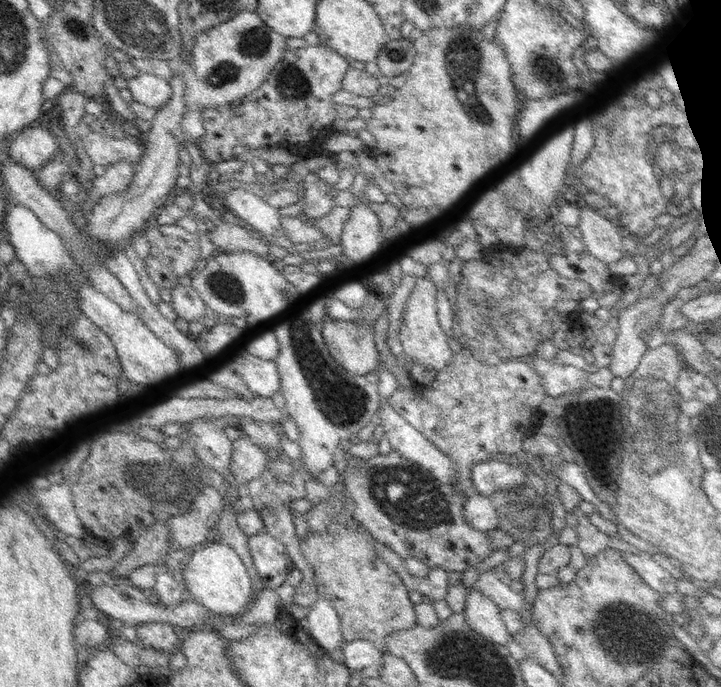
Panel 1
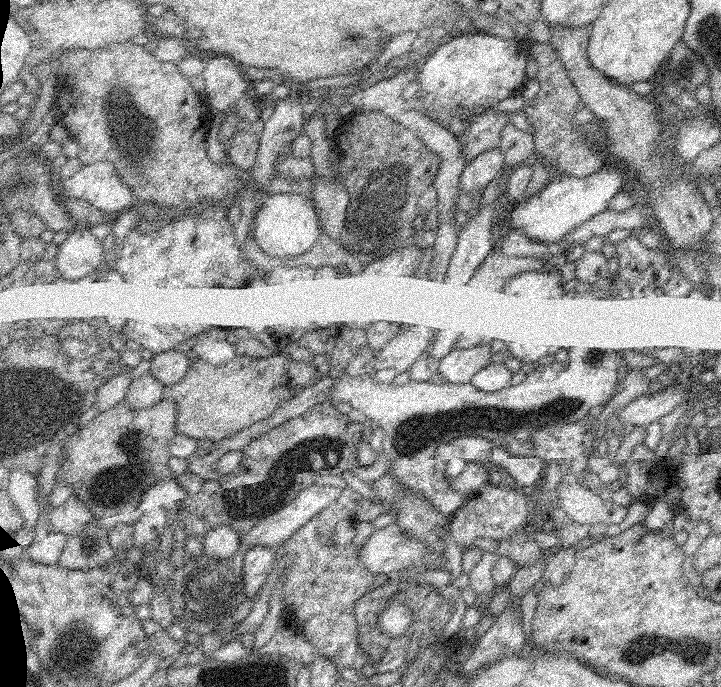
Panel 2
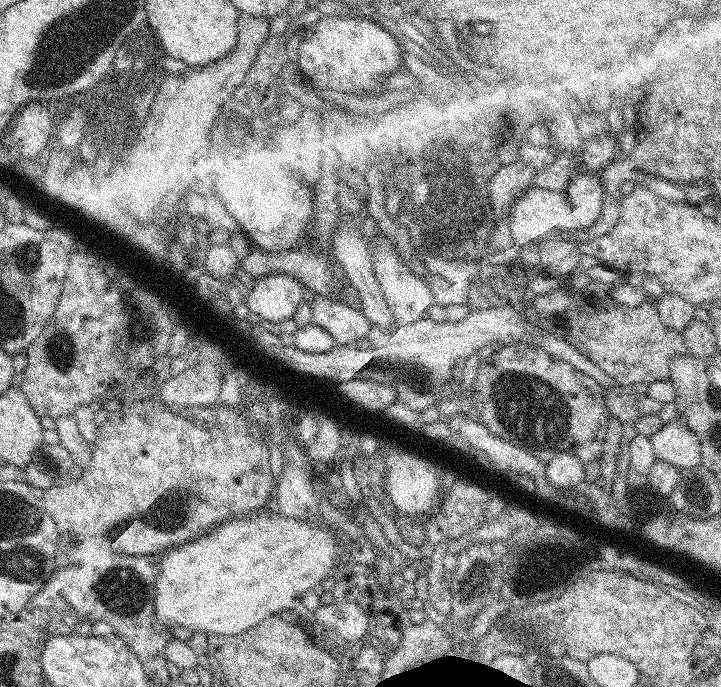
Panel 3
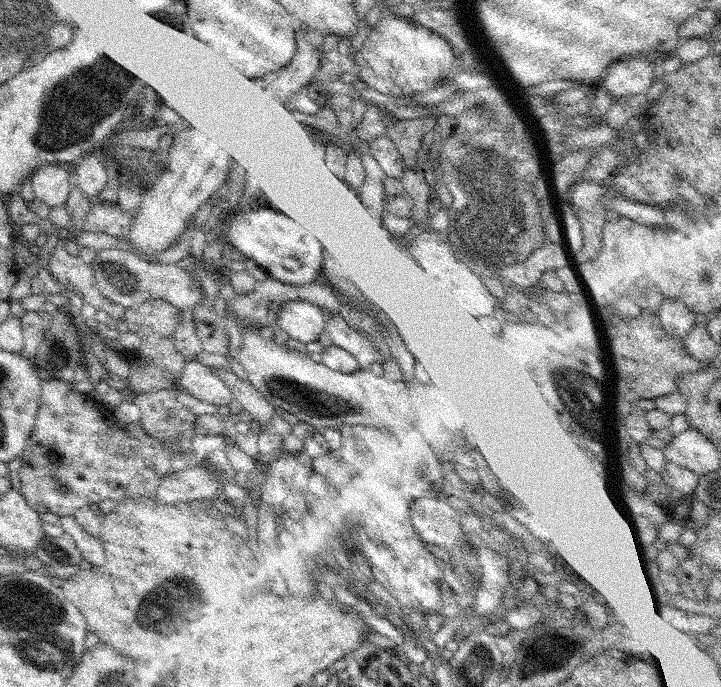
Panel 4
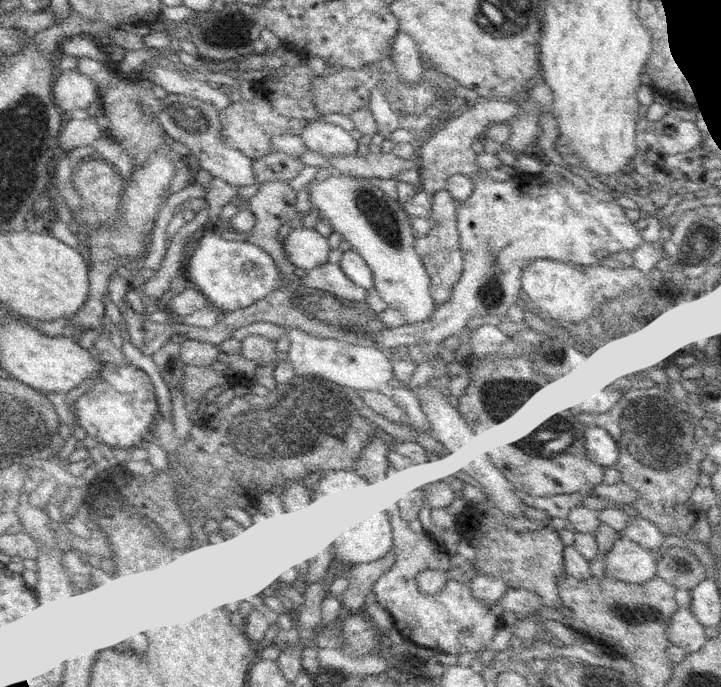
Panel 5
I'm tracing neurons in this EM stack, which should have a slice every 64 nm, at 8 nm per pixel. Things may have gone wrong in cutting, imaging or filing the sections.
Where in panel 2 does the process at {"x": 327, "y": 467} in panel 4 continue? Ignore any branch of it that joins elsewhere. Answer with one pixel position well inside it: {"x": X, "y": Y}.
{"x": 423, "y": 467}

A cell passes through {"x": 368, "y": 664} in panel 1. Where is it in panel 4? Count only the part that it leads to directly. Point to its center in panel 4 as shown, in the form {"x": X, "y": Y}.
{"x": 676, "y": 321}

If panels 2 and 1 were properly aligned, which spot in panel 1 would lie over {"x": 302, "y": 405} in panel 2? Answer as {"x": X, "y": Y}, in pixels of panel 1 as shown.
{"x": 343, "y": 518}

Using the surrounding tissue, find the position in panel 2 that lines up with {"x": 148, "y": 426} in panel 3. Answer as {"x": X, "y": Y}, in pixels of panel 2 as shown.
{"x": 635, "y": 544}

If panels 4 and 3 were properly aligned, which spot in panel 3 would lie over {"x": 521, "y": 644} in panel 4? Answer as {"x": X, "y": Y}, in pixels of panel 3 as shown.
{"x": 519, "y": 560}

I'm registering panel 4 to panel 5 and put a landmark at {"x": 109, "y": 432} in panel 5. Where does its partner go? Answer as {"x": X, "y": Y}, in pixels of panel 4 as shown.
{"x": 421, "y": 35}

